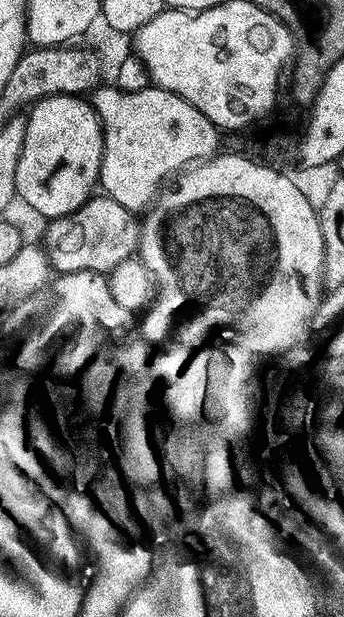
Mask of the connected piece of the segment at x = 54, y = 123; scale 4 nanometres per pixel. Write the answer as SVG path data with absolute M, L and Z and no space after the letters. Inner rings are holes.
M51 94L35 99L28 112L24 123L26 134L16 169L16 193L19 201L22 200L30 209L37 210L44 220L61 218L88 201L93 193L92 185L97 185L104 160L104 129L100 126L100 118L91 101L75 94Z

